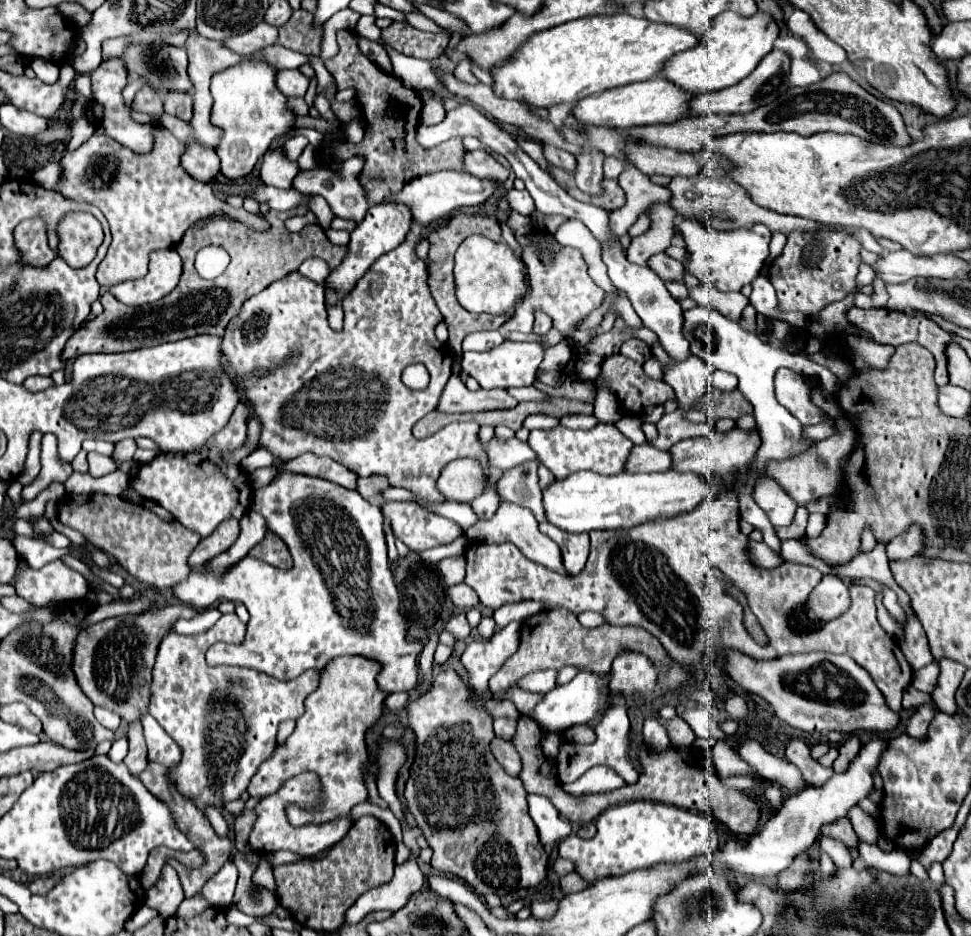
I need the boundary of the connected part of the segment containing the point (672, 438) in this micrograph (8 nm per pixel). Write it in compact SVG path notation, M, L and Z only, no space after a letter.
M675 409L669 415L663 415L661 421L657 423L657 437L653 441L647 441L649 445L653 445L655 449L667 451L671 445L683 441L683 439L691 439L691 437L705 437L711 433L711 425L709 423L689 423L683 419L683 413L687 413L685 409Z

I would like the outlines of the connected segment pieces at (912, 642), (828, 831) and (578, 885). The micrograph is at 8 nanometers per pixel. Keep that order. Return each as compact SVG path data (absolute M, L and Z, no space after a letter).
M915 611L907 617L905 635L907 637L901 643L901 651L907 657L907 661L911 663L911 667L913 669L921 669L921 667L933 663L933 655L929 653L927 639L925 639L925 631L923 631L923 627L921 627L919 617L917 617Z
M843 817L843 819L839 819L839 821L833 821L831 825L823 825L821 835L823 835L823 837L831 837L831 839L837 839L837 841L845 843L845 845L849 847L851 855L853 855L853 861L859 857L859 853L857 853L859 837L857 837L857 833L853 831L853 827L851 827L851 823L849 823L849 819L847 819L847 817Z
M569 873L569 875L563 875L563 877L559 879L559 887L561 887L563 895L575 893L575 891L581 891L581 889L585 889L585 887L587 887L587 883L583 883L583 881L581 881L581 879L577 879L577 877L579 877L579 875Z

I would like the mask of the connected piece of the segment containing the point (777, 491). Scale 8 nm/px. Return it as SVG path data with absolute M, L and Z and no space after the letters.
M759 481L755 485L755 501L759 501L759 507L763 507L775 527L791 525L797 503L775 481Z

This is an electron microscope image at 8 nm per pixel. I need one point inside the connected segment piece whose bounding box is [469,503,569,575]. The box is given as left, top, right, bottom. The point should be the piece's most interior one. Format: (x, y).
(512, 523)

